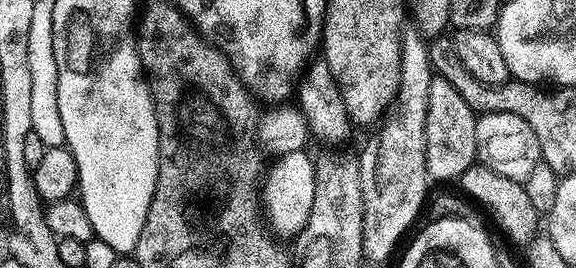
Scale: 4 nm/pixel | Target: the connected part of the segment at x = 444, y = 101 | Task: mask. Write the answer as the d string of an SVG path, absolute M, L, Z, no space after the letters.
M435 75L432 79L432 87L428 87L428 119L426 120L426 171L431 178L438 181L457 182L468 171L470 166L475 164L478 156L478 144L476 143L476 123L478 117L464 103L460 91L448 83L448 79Z

